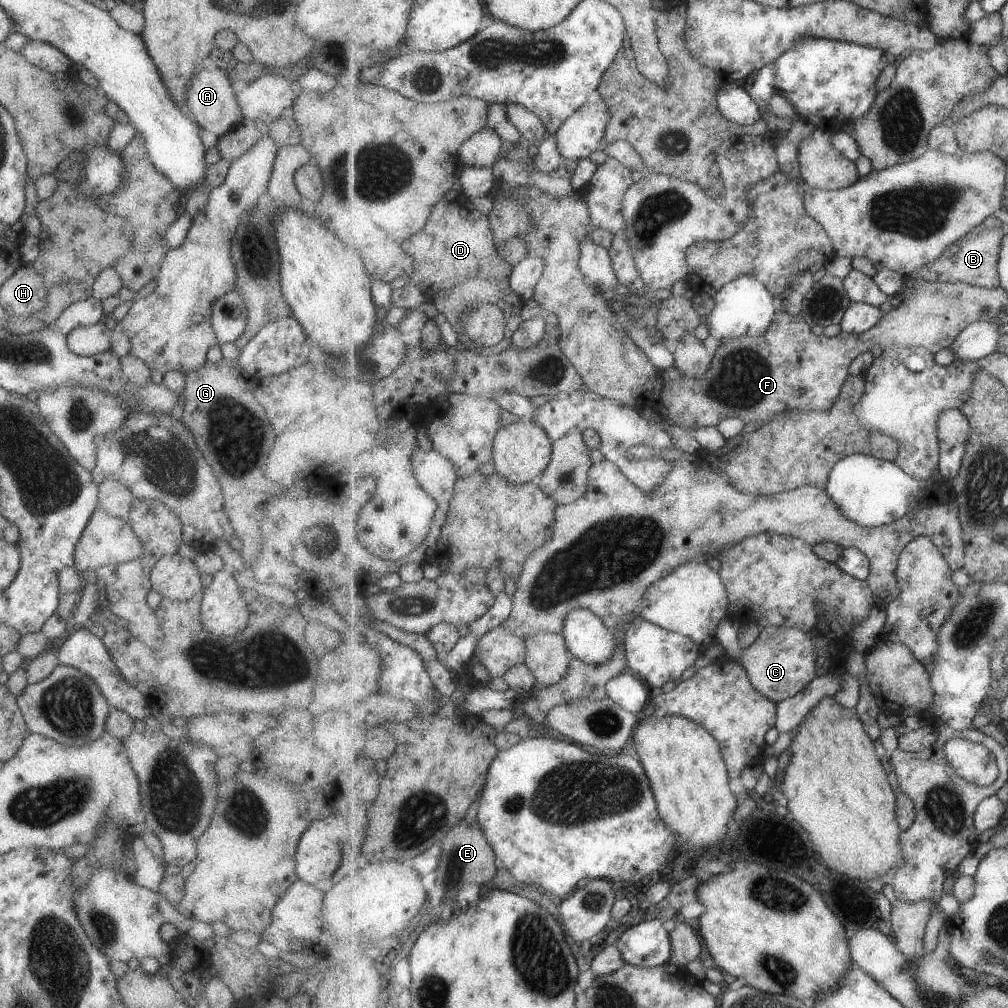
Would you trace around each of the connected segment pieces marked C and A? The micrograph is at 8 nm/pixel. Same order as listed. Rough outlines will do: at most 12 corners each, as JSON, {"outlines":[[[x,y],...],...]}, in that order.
{"outlines":[[[736,618],[716,638],[755,688],[779,703],[819,675],[810,633],[767,626],[751,648]],[[201,69],[185,104],[203,130],[223,136],[244,119],[232,76]]]}

